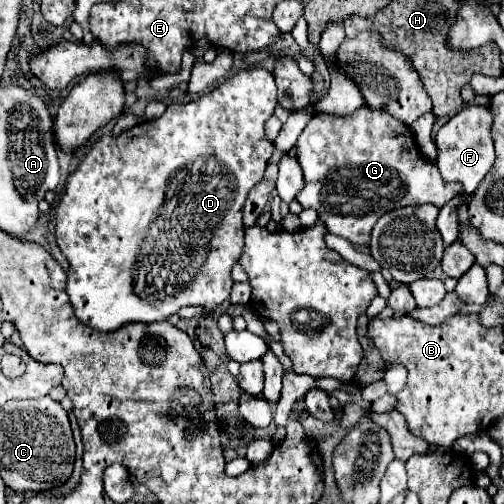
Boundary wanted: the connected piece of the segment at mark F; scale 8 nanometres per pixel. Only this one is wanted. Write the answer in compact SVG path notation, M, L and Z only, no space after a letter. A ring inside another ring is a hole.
M467 106L459 114L455 114L447 124L443 124L435 136L435 146L439 152L437 166L441 170L443 180L463 184L465 194L475 192L475 188L495 162L491 126L493 126L493 114L489 106Z

